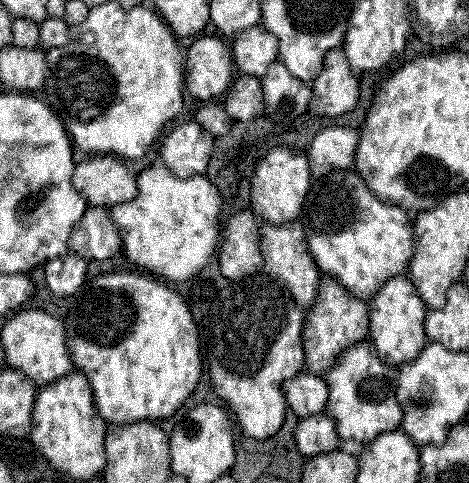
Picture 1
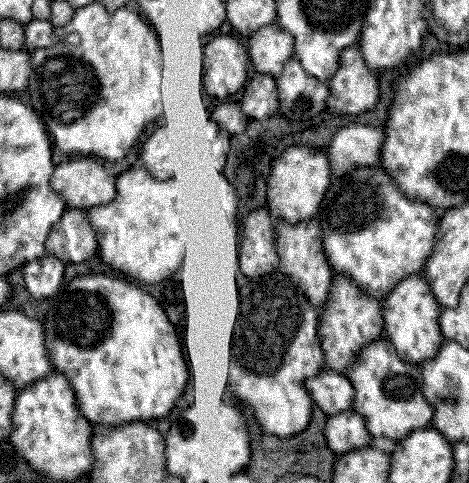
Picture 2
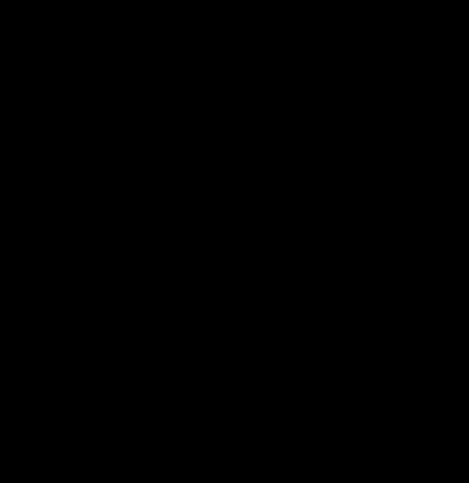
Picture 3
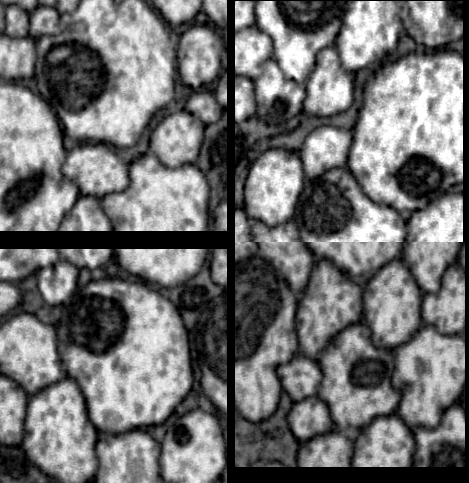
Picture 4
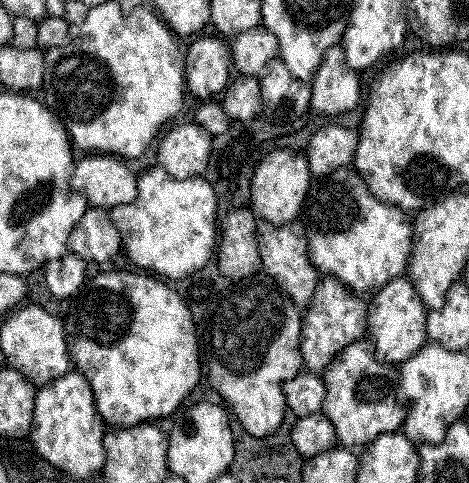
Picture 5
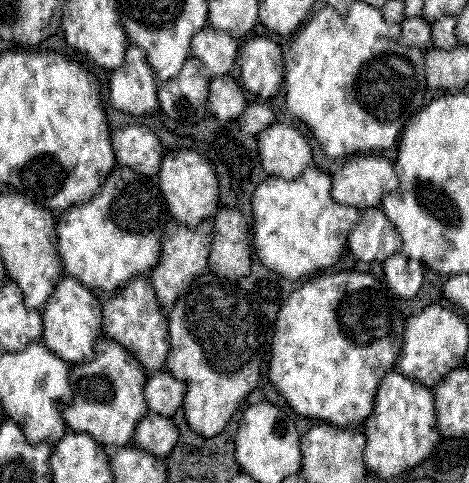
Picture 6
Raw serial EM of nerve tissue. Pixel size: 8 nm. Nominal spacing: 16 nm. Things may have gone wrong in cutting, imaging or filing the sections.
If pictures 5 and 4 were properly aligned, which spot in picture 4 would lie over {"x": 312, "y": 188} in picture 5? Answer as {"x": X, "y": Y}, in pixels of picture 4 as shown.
{"x": 306, "y": 189}

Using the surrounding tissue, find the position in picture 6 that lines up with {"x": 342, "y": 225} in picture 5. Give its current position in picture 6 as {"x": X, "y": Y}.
{"x": 126, "y": 225}

